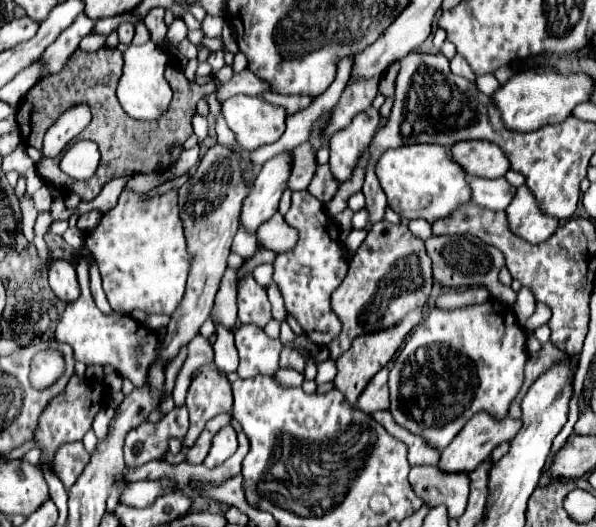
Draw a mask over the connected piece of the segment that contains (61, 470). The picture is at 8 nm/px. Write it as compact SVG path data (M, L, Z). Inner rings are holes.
M69 443L61 445L55 457L55 473L63 481L63 485L69 489L77 477L85 471L89 465L89 453L83 449L83 443Z

